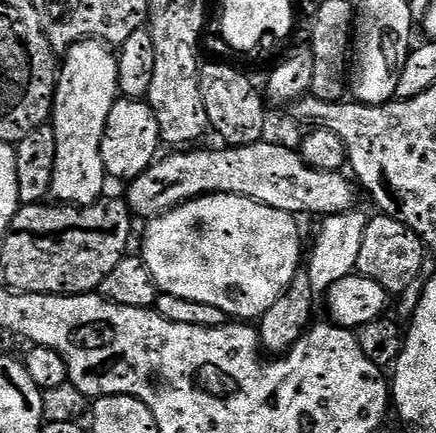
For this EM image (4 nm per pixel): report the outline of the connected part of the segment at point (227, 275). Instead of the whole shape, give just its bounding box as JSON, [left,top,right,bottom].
[140,192,302,321]

